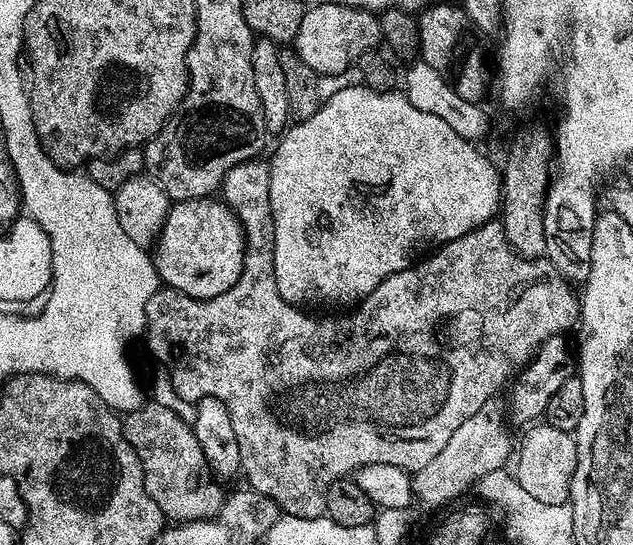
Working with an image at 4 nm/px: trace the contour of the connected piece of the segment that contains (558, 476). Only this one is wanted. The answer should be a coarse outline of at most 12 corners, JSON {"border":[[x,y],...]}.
{"border":[[544,421],[515,451],[517,483],[568,503],[576,438]]}

